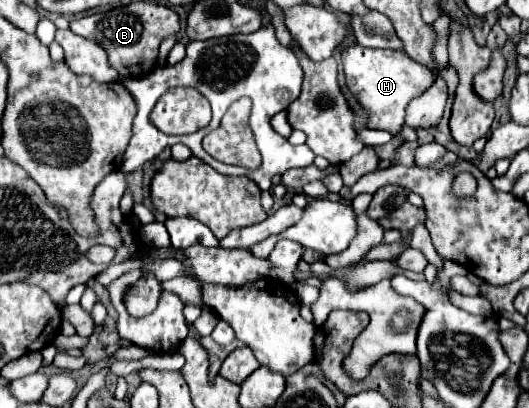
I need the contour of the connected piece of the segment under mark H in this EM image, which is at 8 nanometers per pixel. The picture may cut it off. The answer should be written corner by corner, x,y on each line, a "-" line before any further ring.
357,43
343,47
345,85
355,93
359,105
367,111
367,127
397,134
403,127
405,107
413,97
419,97
435,81
433,71
409,59
401,49
369,49

